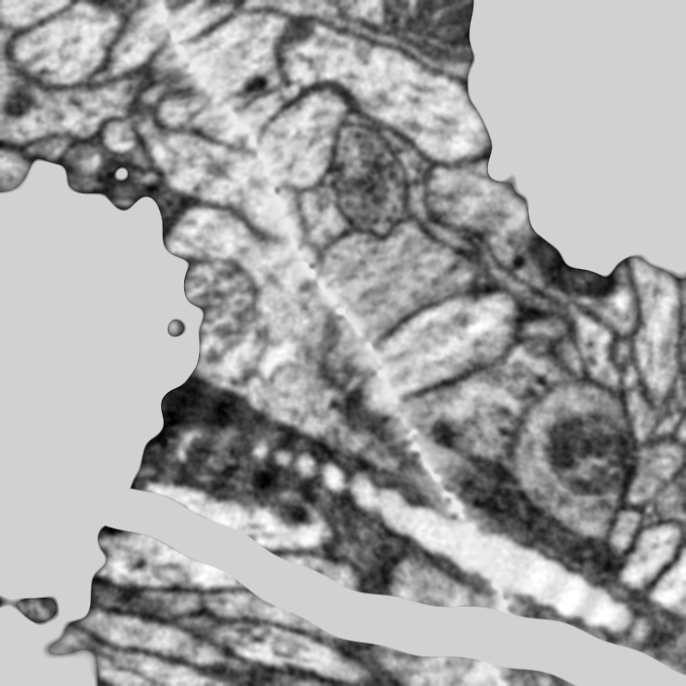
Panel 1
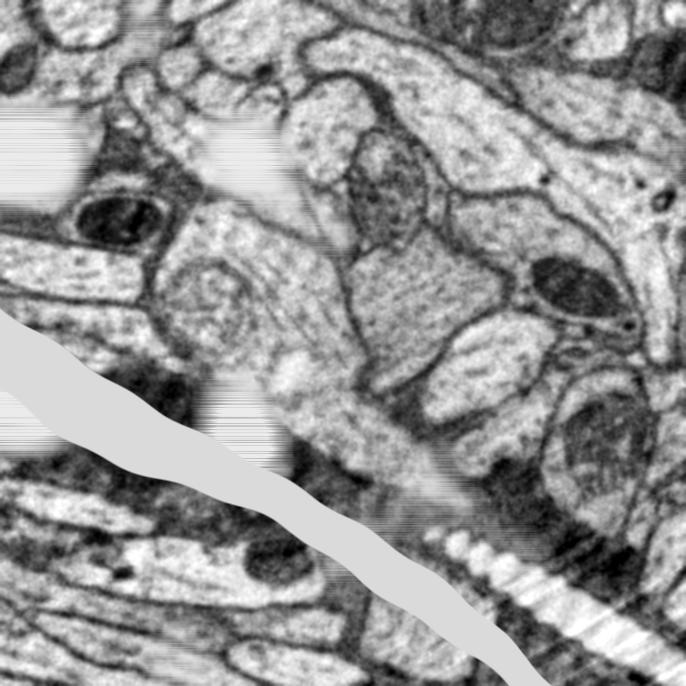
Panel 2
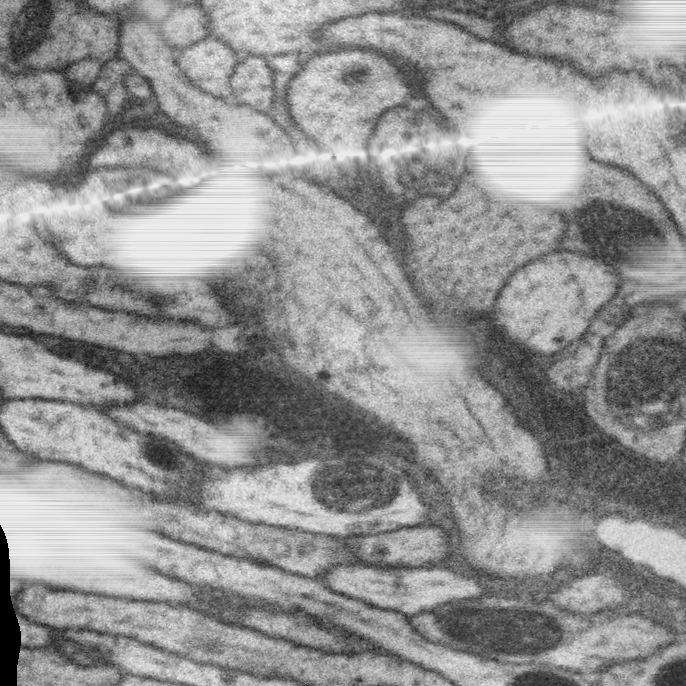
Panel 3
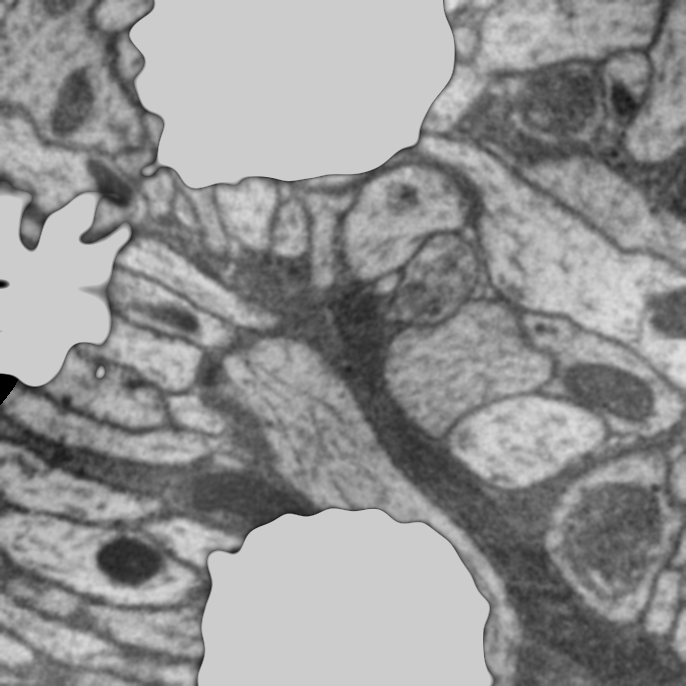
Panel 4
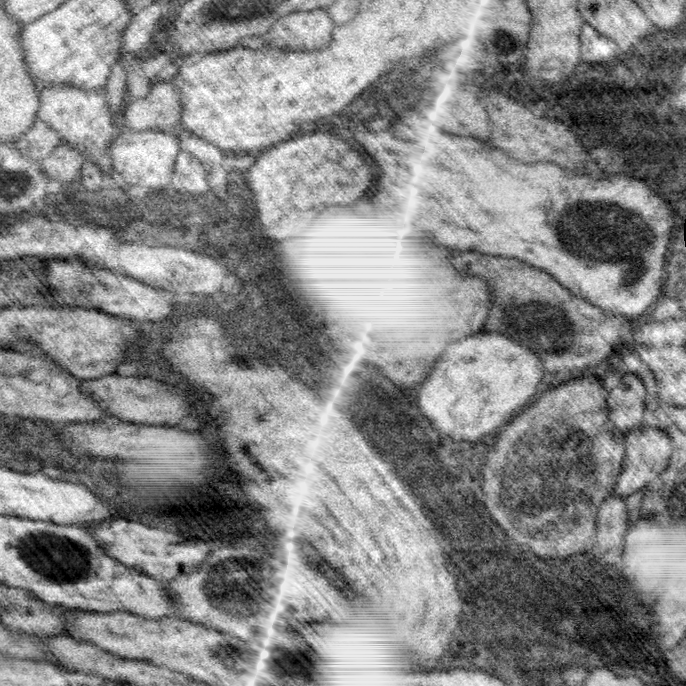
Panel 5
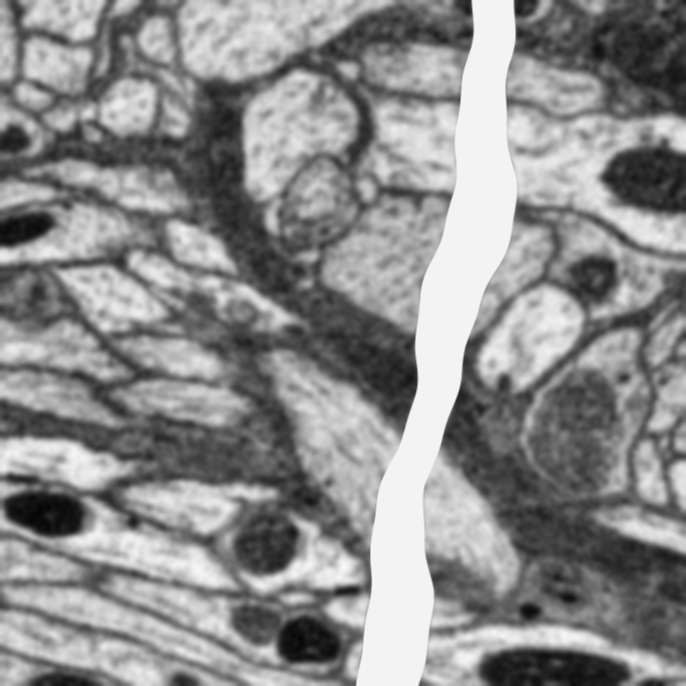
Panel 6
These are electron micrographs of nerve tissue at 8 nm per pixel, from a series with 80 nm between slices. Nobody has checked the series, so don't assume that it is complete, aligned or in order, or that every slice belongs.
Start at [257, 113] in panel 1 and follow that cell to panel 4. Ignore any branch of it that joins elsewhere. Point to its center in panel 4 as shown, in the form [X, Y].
[289, 237]

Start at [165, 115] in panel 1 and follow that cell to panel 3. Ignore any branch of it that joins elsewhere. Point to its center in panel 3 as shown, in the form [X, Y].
[186, 25]

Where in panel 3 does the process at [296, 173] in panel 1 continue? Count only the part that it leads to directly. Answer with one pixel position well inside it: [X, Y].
[332, 102]

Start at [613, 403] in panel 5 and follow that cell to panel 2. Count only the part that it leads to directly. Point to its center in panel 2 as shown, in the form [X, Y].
[662, 390]

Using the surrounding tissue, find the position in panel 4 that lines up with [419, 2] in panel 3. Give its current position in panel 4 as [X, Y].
[456, 119]

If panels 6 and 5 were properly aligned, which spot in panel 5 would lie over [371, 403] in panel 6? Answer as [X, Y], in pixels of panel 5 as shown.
[357, 438]

